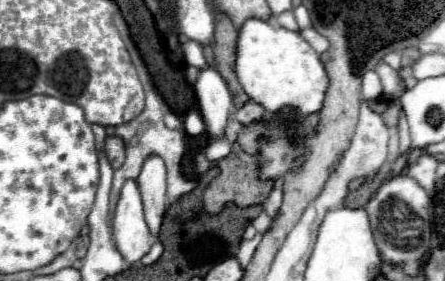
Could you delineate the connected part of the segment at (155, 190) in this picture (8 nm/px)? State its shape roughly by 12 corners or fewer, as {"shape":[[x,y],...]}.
{"shape":[[150,156],[138,176],[146,224],[158,238],[166,202],[166,166]]}

